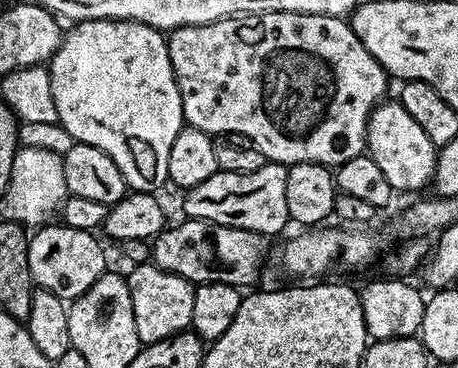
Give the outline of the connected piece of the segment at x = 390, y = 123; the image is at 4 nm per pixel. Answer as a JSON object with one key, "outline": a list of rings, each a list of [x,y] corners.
{"outline":[[[398,101],[387,102],[380,102],[371,110],[367,122],[366,154],[377,161],[381,173],[385,173],[389,180],[392,192],[419,191],[426,183],[428,186],[432,182],[437,148]]]}

